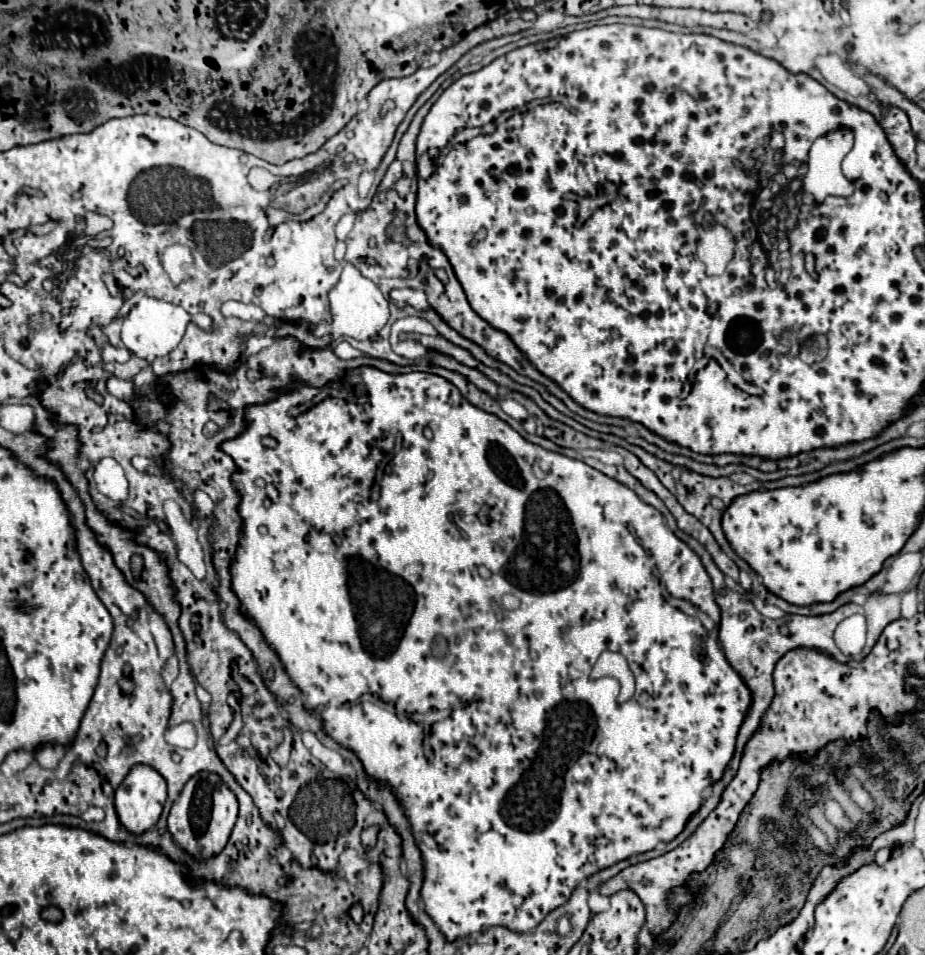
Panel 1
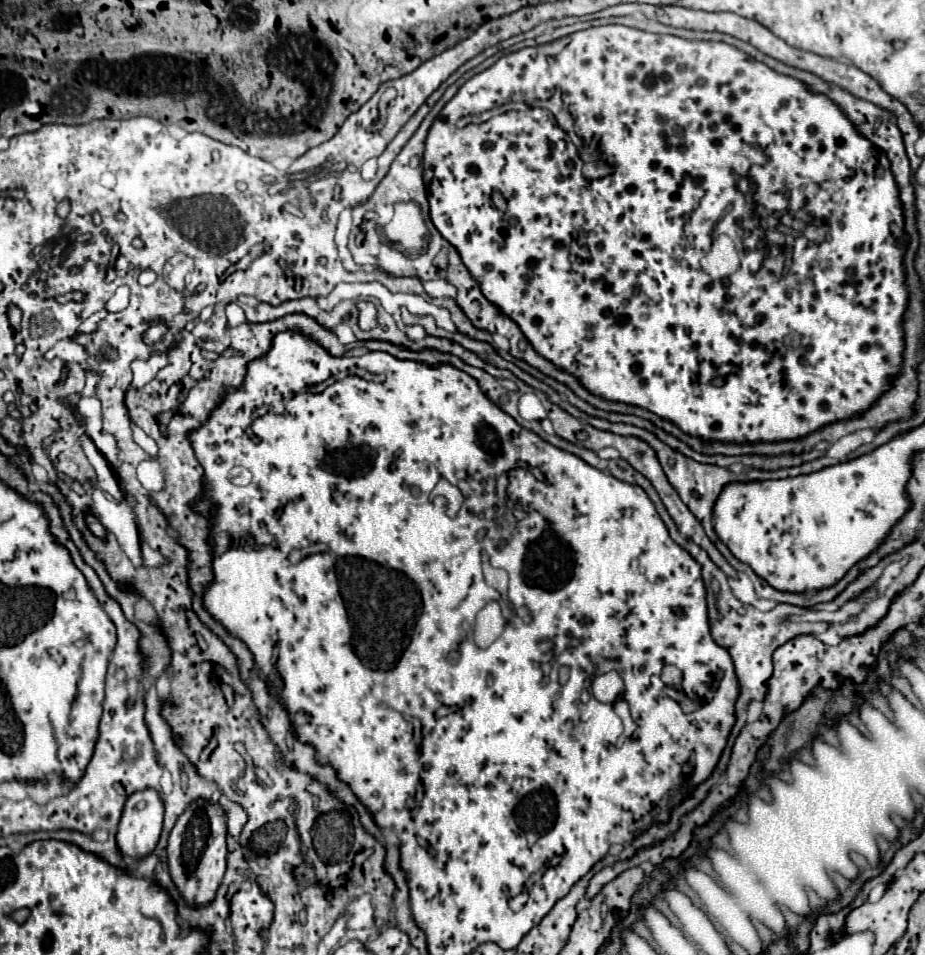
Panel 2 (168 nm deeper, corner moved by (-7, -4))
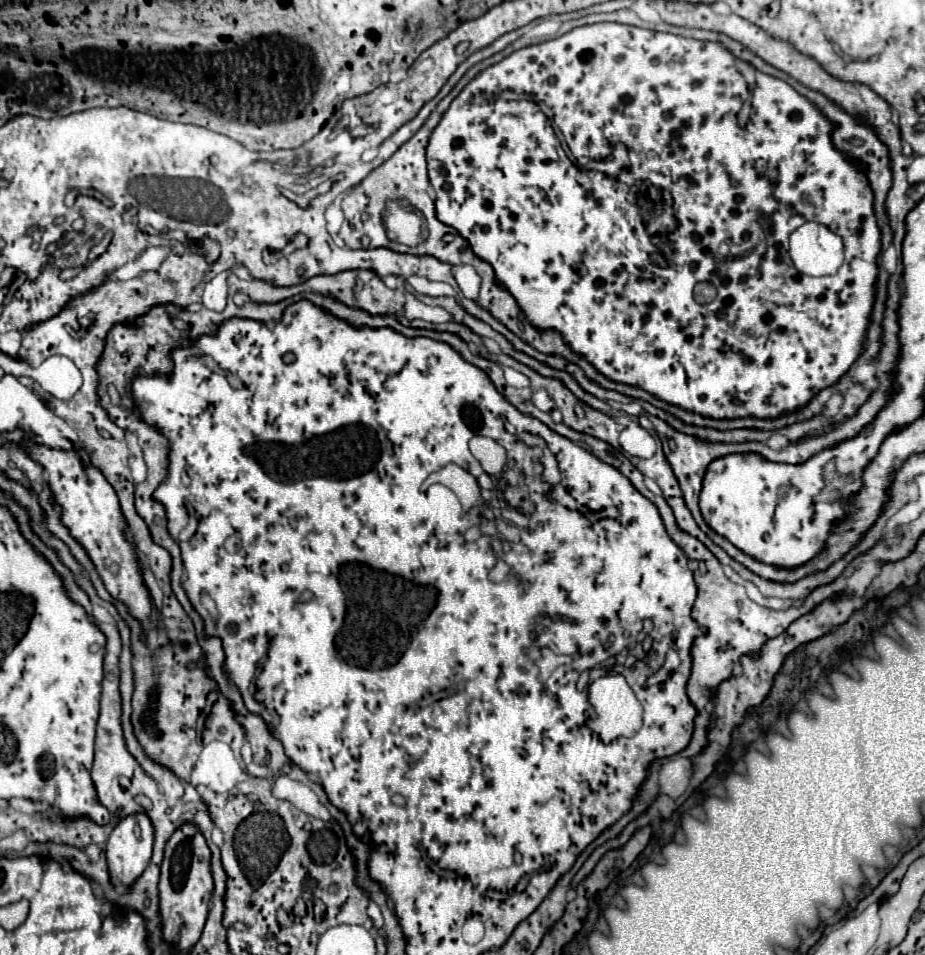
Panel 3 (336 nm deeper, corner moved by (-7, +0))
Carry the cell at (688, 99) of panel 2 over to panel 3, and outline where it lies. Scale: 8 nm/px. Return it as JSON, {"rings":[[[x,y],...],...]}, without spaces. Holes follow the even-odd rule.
{"rings":[[[603,22],[603,24],[591,24],[575,28],[555,40],[547,40],[541,44],[525,46],[521,50],[515,50],[501,62],[485,68],[479,76],[475,76],[461,94],[451,102],[449,110],[443,114],[441,122],[433,130],[427,146],[427,170],[429,182],[437,192],[435,210],[437,220],[453,226],[459,236],[463,236],[477,258],[485,260],[495,268],[495,282],[501,284],[519,304],[525,318],[531,322],[537,330],[557,330],[565,344],[575,352],[581,354],[589,364],[595,366],[597,372],[601,372],[605,378],[617,382],[617,384],[629,384],[635,388],[641,388],[655,398],[679,406],[683,410],[701,414],[705,418],[715,420],[735,420],[735,418],[779,418],[781,414],[795,412],[809,404],[813,396],[817,396],[823,388],[829,388],[839,382],[841,376],[837,376],[839,366],[845,362],[855,362],[865,348],[867,340],[867,328],[871,324],[871,312],[875,304],[875,282],[879,276],[877,256],[881,254],[881,230],[877,226],[875,218],[875,196],[867,180],[867,168],[859,160],[849,160],[845,152],[837,150],[833,146],[833,130],[837,126],[805,96],[801,96],[793,86],[785,84],[783,80],[755,72],[755,82],[749,84],[743,76],[741,68],[737,66],[737,58],[719,42],[703,42],[693,38],[683,38],[675,34],[665,32],[653,32],[637,26],[627,24],[615,24],[615,22]],[[497,90],[511,90],[511,92],[525,92],[529,96],[547,96],[551,108],[555,106],[555,112],[571,112],[571,114],[585,114],[585,120],[593,122],[605,122],[603,134],[607,136],[607,142],[623,142],[629,150],[629,168],[621,170],[617,176],[609,178],[603,172],[593,170],[579,170],[575,172],[575,166],[567,154],[563,152],[559,140],[553,134],[550,120],[541,112],[537,102],[533,100],[497,100],[495,104],[489,104],[487,100],[483,104],[475,104],[475,96],[491,96],[489,92]],[[751,100],[751,116],[745,126],[739,126],[739,112],[743,104]],[[809,158],[819,158],[819,166],[813,166]],[[651,188],[659,190],[671,190],[673,194],[673,206],[677,212],[679,228],[675,234],[669,236],[669,244],[673,248],[673,262],[669,268],[665,266],[651,266],[651,252],[657,252],[657,248],[651,244],[651,238],[645,230],[645,222],[639,214],[639,196],[645,196]],[[801,194],[809,194],[809,202],[815,210],[801,208]],[[803,222],[817,222],[827,226],[831,232],[841,234],[845,242],[845,262],[839,268],[835,276],[805,276],[801,274],[791,258],[789,258],[789,238],[771,238],[771,236],[791,236]],[[721,242],[727,242],[731,246],[731,254],[721,260],[717,254],[717,248]],[[701,280],[709,280],[717,288],[717,296],[713,304],[697,304],[693,300],[693,286]]]}

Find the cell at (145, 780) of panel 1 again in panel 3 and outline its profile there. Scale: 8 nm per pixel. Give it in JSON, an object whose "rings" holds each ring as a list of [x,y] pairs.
{"rings":[[[145,812],[123,818],[105,848],[113,884],[129,886],[149,864],[153,852],[153,824]]]}

